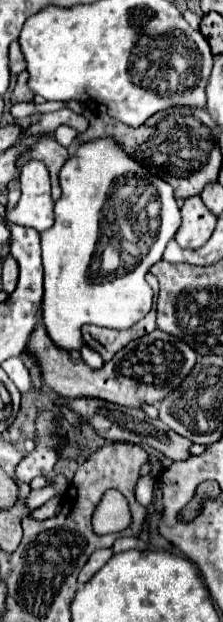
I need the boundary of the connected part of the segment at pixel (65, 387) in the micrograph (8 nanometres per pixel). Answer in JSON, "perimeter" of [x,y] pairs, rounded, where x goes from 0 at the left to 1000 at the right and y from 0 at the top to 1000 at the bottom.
{"perimeter":[[[166,523],[166,529],[148,532],[121,564],[166,574],[184,587],[193,616],[256,635],[309,641],[444,638],[561,654],[632,654],[641,648],[695,651],[731,645],[740,635],[776,632],[821,616],[883,577],[874,564],[839,551],[812,551],[812,545],[776,545],[776,539],[749,539],[713,529],[632,545],[587,548],[498,580],[471,580],[453,593],[408,593],[363,577],[354,564],[291,564],[256,558],[220,545],[193,523]]]}

